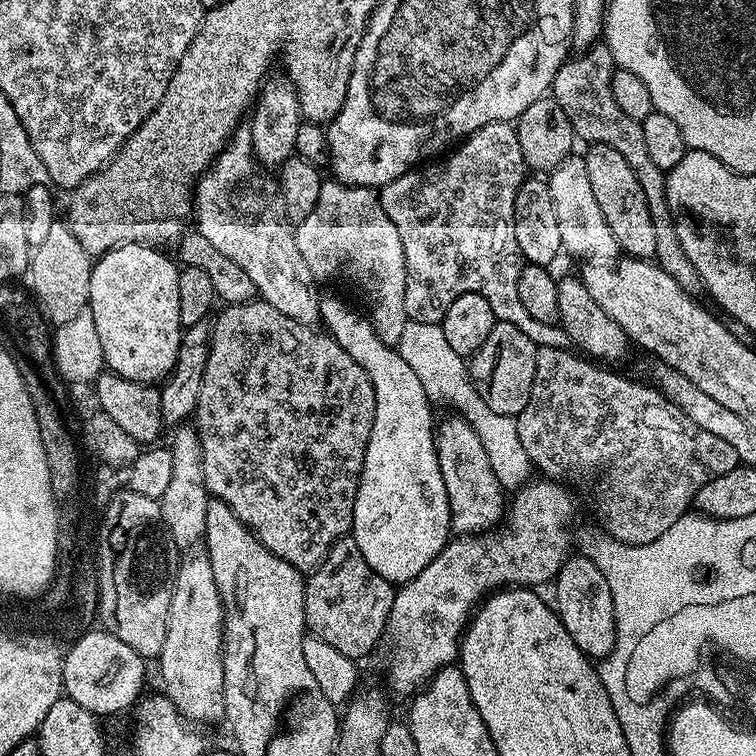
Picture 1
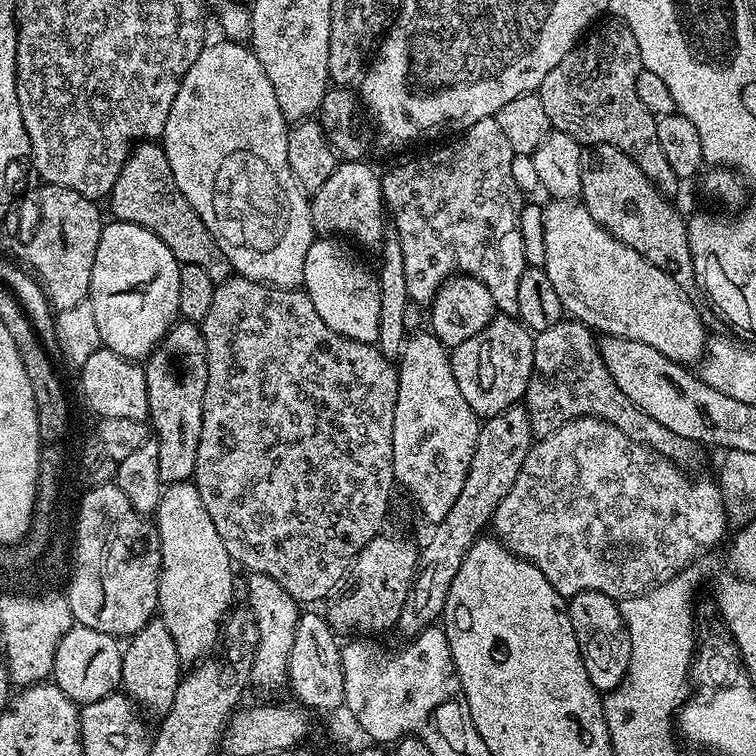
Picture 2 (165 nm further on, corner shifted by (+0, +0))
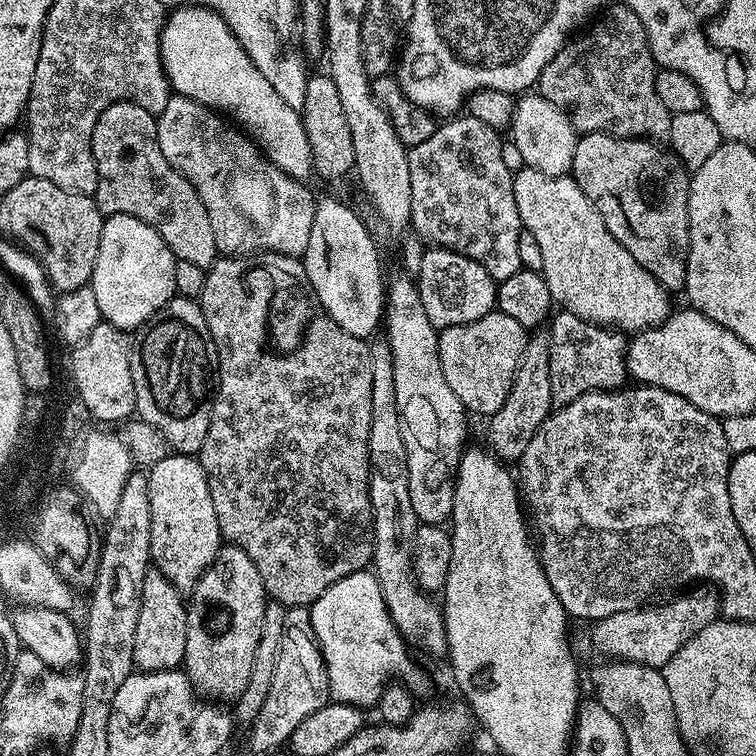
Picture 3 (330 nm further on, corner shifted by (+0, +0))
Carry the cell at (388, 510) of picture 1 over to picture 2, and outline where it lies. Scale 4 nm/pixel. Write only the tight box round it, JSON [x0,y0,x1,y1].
[303,238,382,344]

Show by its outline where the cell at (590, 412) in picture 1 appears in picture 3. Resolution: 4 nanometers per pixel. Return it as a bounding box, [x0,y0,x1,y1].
[547,310,630,405]

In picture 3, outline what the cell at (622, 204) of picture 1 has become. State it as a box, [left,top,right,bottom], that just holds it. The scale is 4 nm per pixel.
[570,132,690,289]

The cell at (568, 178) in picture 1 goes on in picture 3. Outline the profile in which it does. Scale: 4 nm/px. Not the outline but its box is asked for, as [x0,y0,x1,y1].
[511,94,578,176]

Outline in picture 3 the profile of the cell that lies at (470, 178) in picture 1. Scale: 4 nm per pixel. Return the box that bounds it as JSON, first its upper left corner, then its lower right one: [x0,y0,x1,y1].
[408,114,522,282]

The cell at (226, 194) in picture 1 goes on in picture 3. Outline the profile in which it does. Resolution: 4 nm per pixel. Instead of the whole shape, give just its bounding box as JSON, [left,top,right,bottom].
[156,94,316,257]

